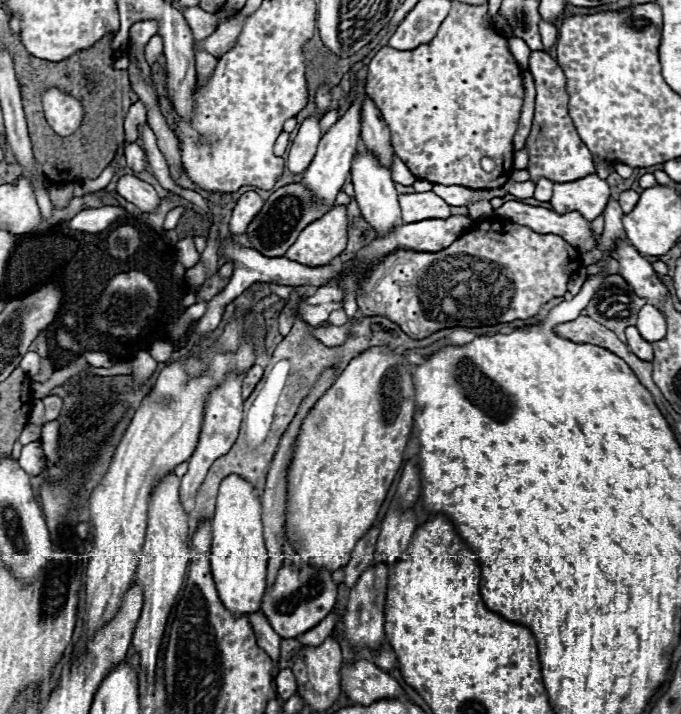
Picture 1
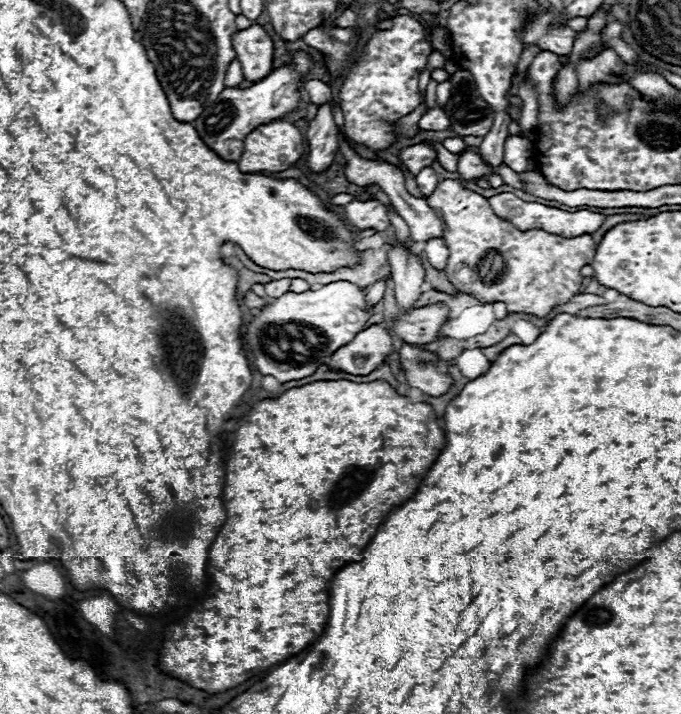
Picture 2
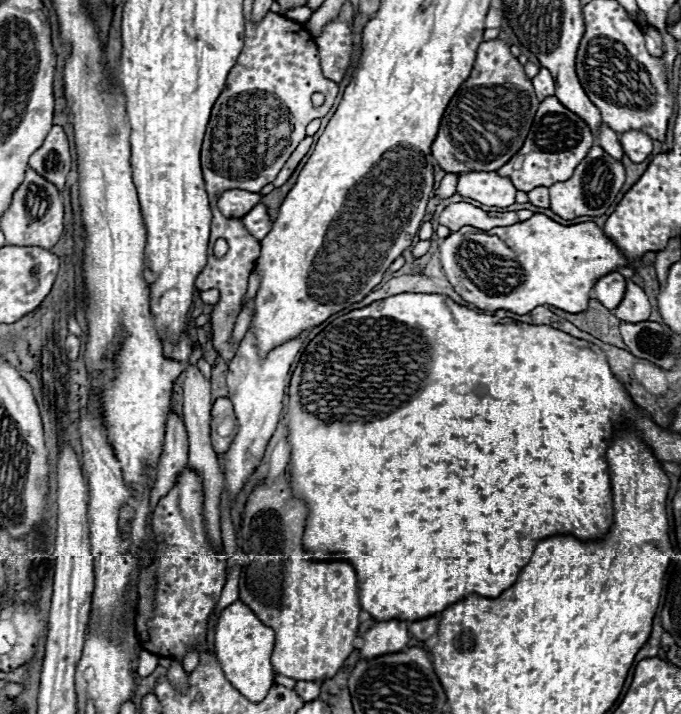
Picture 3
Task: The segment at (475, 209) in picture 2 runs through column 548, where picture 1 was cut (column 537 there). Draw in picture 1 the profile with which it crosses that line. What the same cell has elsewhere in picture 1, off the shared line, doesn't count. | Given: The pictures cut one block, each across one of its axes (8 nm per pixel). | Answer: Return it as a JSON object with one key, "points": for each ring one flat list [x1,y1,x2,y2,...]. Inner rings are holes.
{"points":[[500,216,480,220,470,232,462,234,442,252,398,250,386,256,360,284,358,308,364,316,382,314,394,320,410,338,426,338,436,330,466,326,494,326,512,320,526,320,552,298,566,294,570,276,582,266,580,252,554,234,538,234,526,226,512,224]]}

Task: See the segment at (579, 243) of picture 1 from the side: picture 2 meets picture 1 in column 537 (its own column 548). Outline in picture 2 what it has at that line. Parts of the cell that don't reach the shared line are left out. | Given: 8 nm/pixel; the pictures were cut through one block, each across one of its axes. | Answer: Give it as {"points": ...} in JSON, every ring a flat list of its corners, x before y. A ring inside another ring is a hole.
{"points":[[506,192,506,194,498,194,498,196,492,196,490,198,490,204,494,208,494,212,506,220,510,220,516,228,522,228,522,230,528,230,528,228,542,228,546,232,554,232,554,234,560,234,560,236,582,236,582,234,592,234,596,232,604,220,608,218,606,214,598,214,598,212,588,212,588,210,578,210,578,212,566,212,566,210,560,210,560,208,552,208,552,206,544,206,544,204,538,204,538,202,524,202,520,198,516,198,514,194]]}

